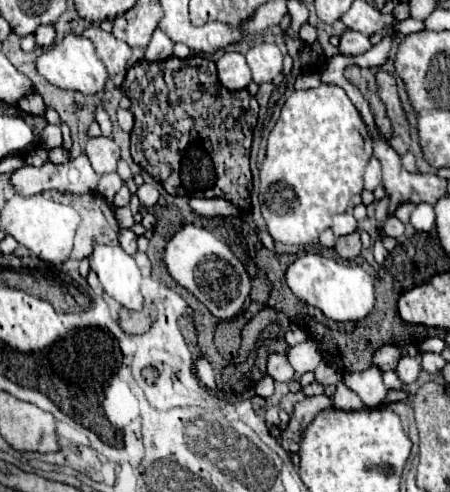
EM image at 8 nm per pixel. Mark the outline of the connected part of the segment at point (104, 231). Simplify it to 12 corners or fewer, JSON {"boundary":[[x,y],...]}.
{"boundary":[[100,195],[76,201],[82,223],[70,259],[90,257],[94,243],[118,237],[114,211]]}

